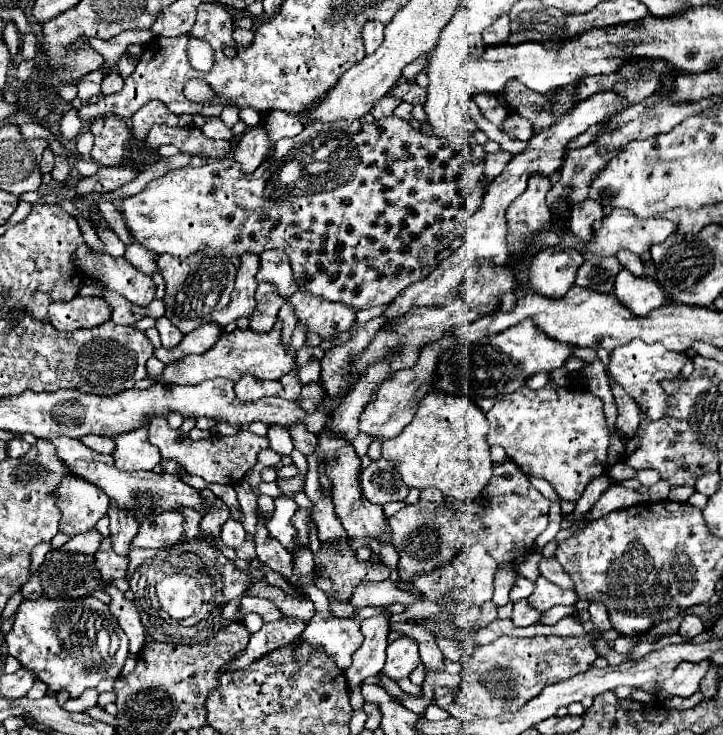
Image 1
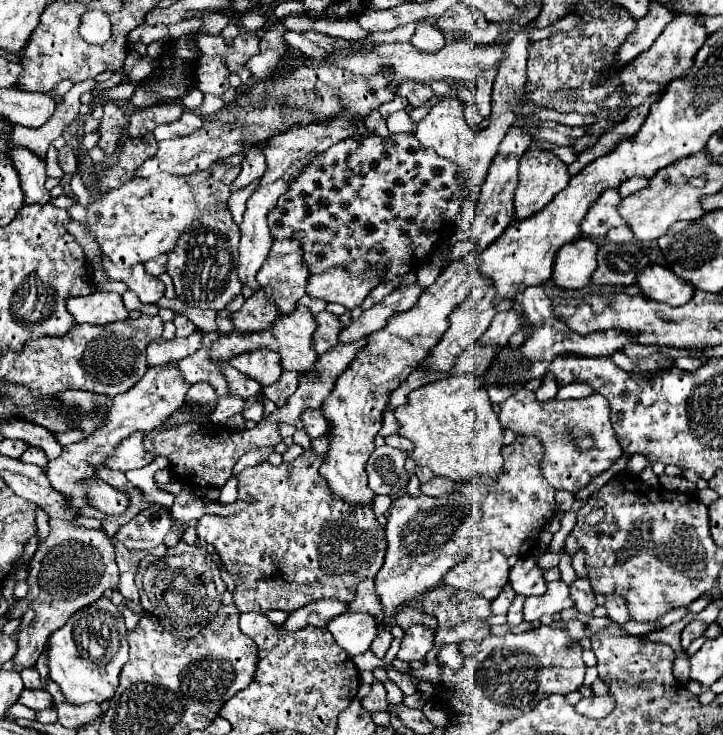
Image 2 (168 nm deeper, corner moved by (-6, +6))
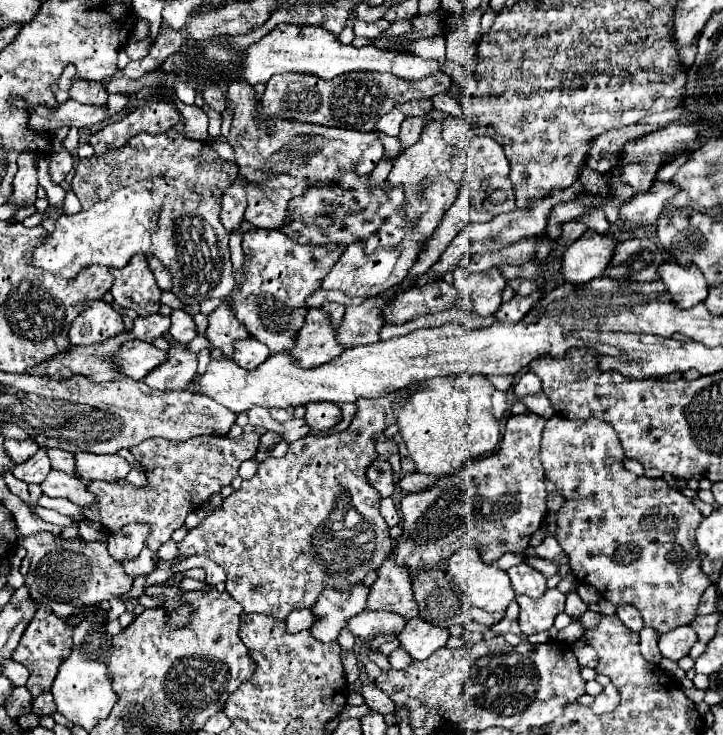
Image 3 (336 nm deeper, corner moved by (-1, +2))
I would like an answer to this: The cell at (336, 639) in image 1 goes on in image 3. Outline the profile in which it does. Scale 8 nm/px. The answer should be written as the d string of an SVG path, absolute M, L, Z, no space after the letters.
M362 611L356 617L350 617L346 623L346 629L356 639L372 639L376 635L398 635L406 625L406 619L402 619L396 613L388 611Z

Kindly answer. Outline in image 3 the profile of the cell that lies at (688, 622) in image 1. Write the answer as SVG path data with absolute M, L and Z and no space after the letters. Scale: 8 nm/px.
M684 625L684 627L672 629L670 633L660 635L658 647L660 647L660 653L664 657L668 657L672 661L678 661L684 655L688 655L688 651L690 651L690 647L694 645L696 639L698 639L698 635L694 633L694 629L690 625Z

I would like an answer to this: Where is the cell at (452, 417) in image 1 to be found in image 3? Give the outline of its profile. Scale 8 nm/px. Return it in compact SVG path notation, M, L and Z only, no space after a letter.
M460 375L458 379L452 377L434 377L426 381L426 389L416 389L410 393L404 405L396 407L400 435L410 451L410 459L416 463L416 469L426 475L444 477L458 473L468 459L492 453L500 441L500 423L492 415L490 397L494 393L492 383L482 375Z

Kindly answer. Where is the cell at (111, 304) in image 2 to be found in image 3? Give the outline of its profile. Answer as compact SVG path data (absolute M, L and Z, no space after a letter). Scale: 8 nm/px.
M86 301L82 313L72 321L70 343L72 345L90 345L106 341L108 337L124 331L122 317L106 301Z

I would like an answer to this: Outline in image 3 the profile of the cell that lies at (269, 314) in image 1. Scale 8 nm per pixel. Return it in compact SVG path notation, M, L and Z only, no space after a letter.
M222 301L222 305L212 311L212 315L208 317L206 335L212 347L218 347L228 359L234 355L234 341L250 337L248 329L244 329L244 325L234 317L230 301Z

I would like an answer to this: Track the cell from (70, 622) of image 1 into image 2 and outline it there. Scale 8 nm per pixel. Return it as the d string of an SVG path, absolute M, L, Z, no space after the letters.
M101 597L99 601L87 605L87 609L75 613L67 625L57 629L49 637L49 673L71 705L83 703L103 703L115 695L119 685L119 673L127 663L127 639L125 639L123 615L117 607Z

